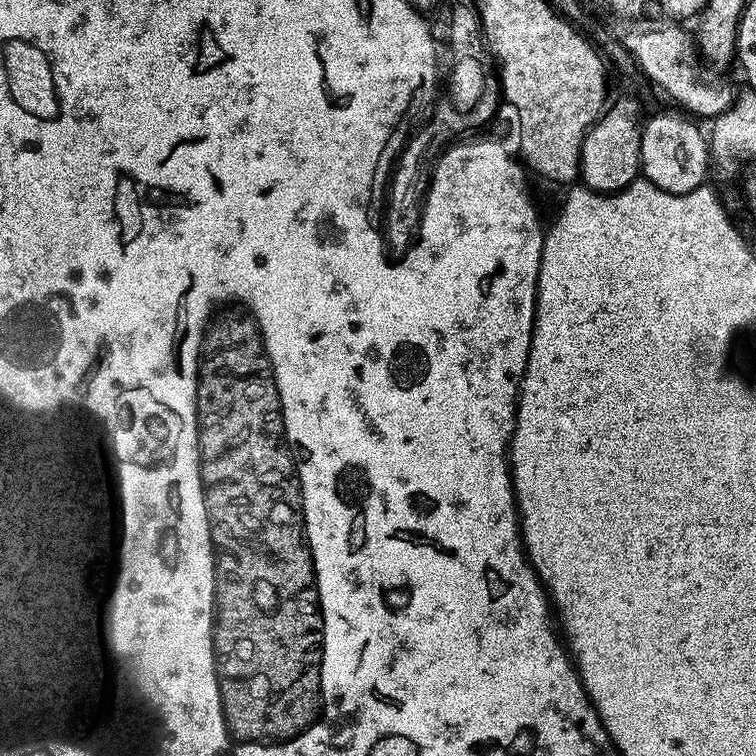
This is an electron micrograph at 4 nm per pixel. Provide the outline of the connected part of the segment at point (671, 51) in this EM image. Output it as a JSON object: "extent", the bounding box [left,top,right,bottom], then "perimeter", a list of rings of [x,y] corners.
{"extent":[623,23,734,118],"perimeter":[[[669,23],[669,28],[652,28],[641,36],[624,36],[623,44],[636,60],[637,69],[656,88],[661,88],[685,113],[693,117],[715,118],[727,110],[734,99],[734,91],[724,80],[711,80],[704,73],[705,65],[693,37],[683,32],[681,25]]]}

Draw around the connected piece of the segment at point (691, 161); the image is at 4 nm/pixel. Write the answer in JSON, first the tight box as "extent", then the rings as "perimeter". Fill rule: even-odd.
{"extent":[641,114,710,196],"perimeter":[[[658,114],[641,129],[641,173],[656,188],[676,196],[697,191],[710,168],[710,144],[689,117]],[[681,116],[681,117],[680,117]]]}

